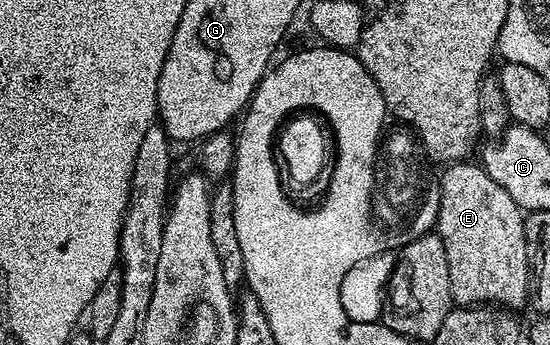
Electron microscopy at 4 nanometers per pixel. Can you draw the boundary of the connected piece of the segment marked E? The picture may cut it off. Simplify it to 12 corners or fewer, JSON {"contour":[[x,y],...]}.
{"contour":[[483,170],[438,178],[459,307],[529,301],[525,213]]}

